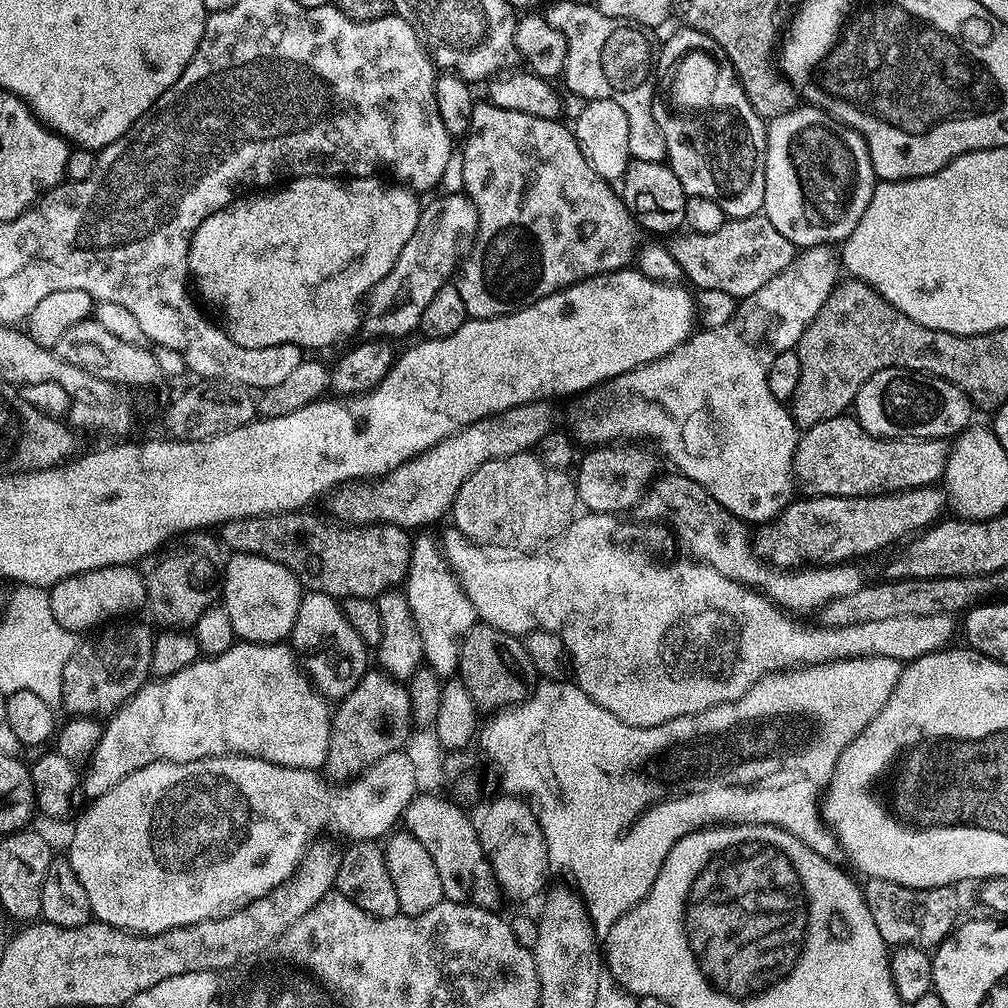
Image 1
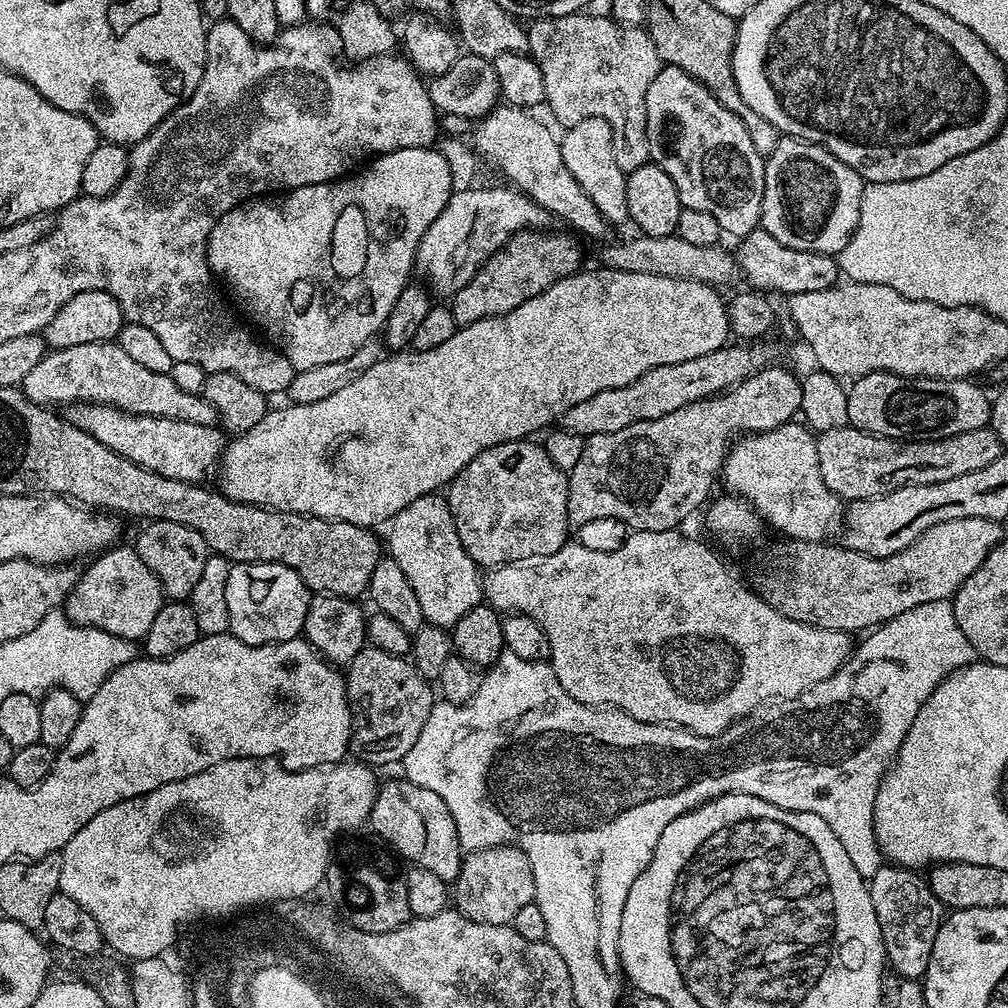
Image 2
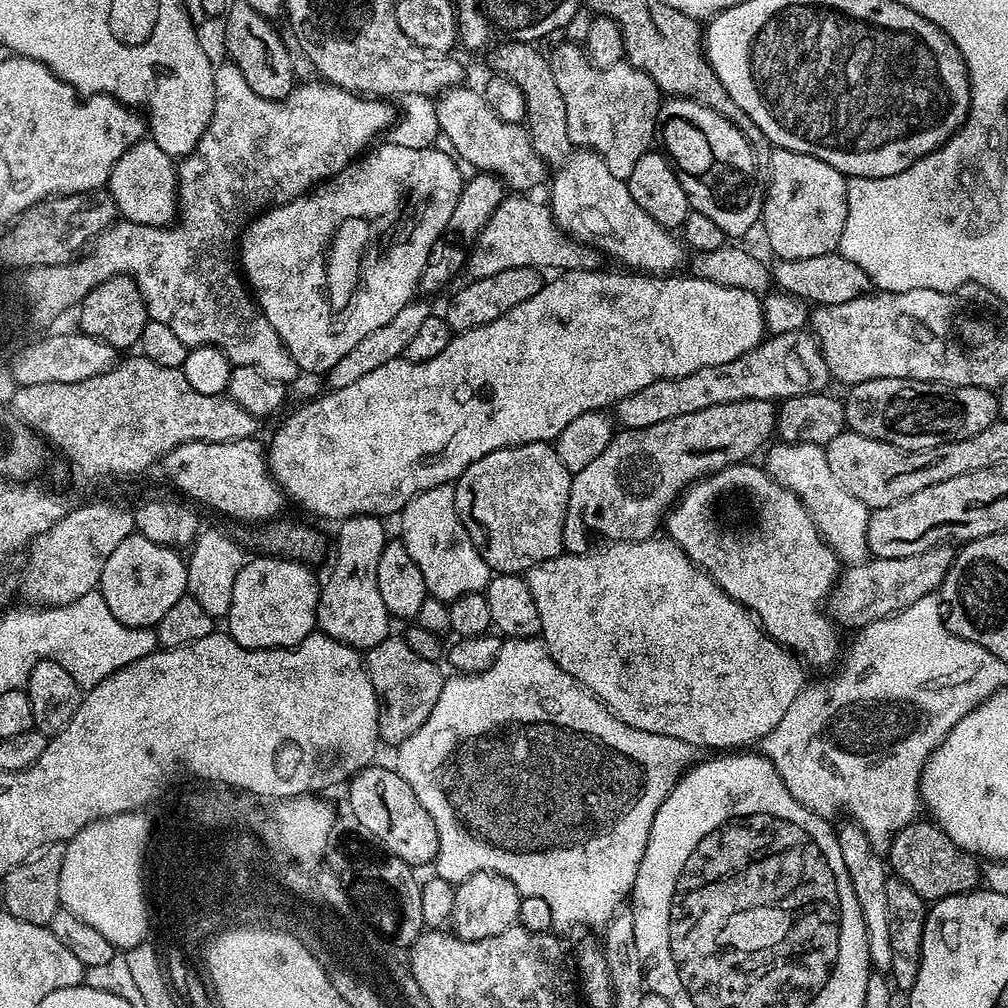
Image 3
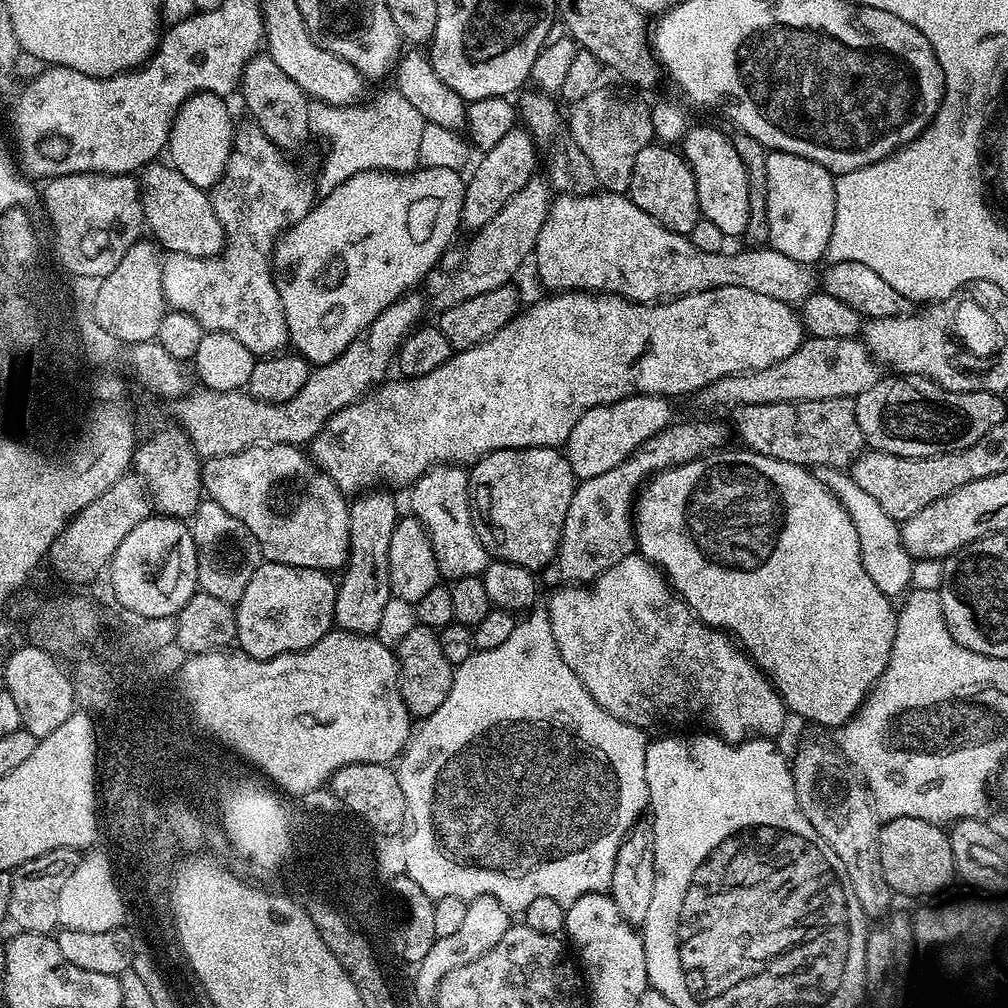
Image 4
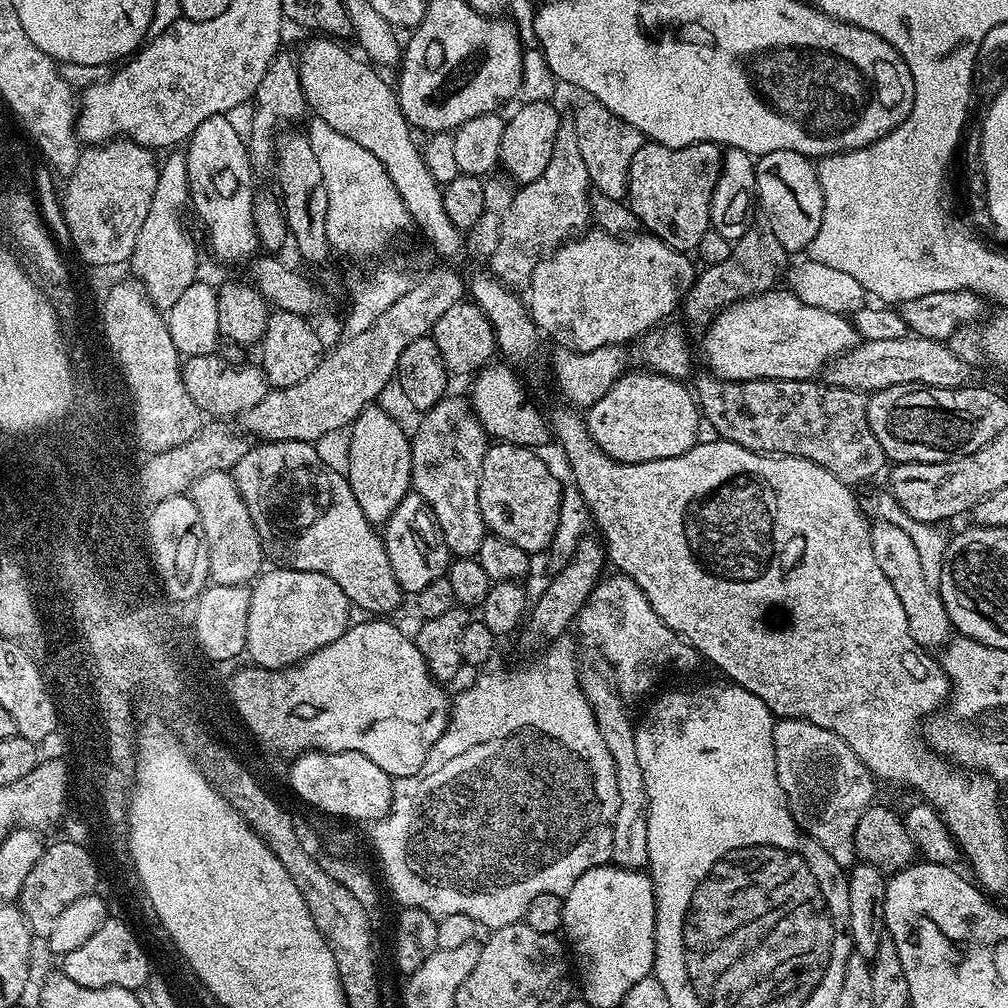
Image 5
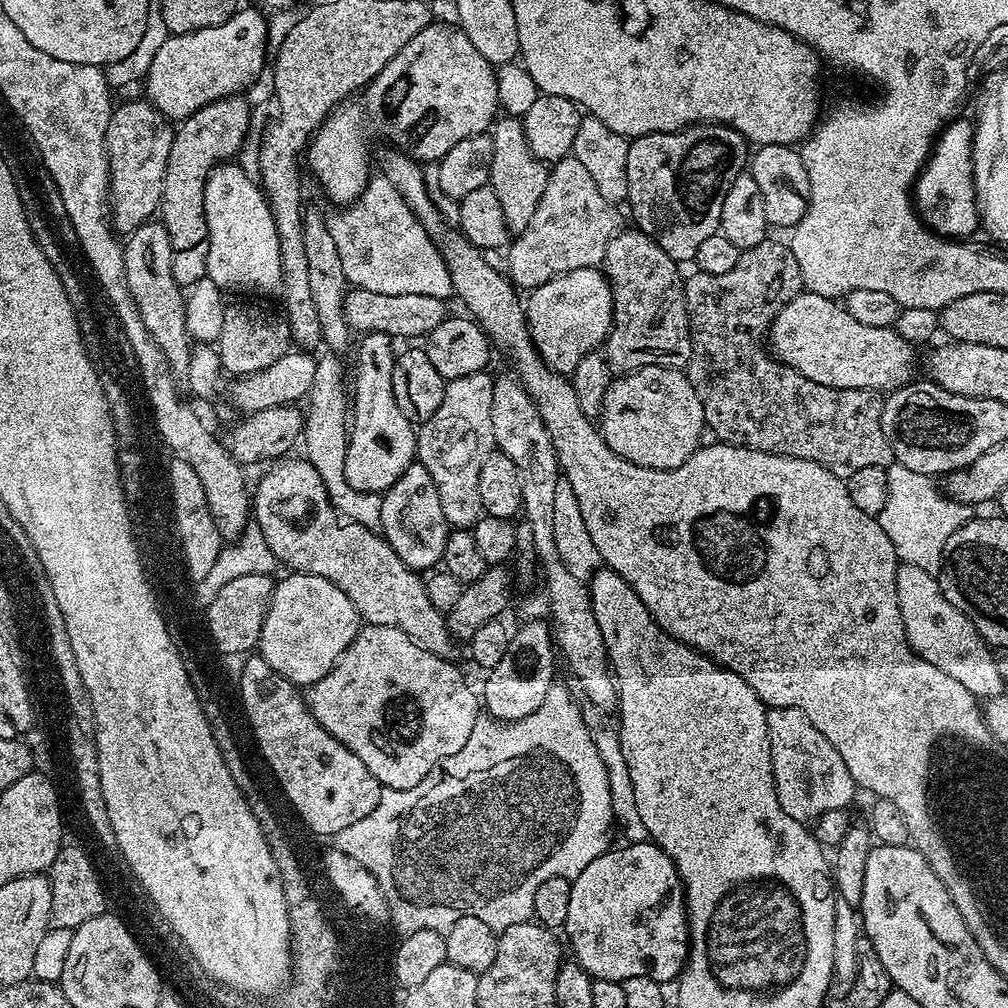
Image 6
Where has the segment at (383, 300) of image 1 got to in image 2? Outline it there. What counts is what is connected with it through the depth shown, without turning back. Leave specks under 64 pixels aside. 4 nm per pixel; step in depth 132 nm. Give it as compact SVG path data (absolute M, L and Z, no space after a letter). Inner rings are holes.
M511 186L503 187L484 188L481 192L476 192L475 187L453 191L442 213L438 214L438 218L434 218L434 222L422 236L416 251L414 268L418 274L420 272L428 278L427 283L437 297L438 295L445 296L445 298L454 296L457 290L461 289L480 268L483 268L488 258L512 237L512 233L544 230L549 227L550 214L541 204L534 203L529 196L524 195L523 192L517 192Z

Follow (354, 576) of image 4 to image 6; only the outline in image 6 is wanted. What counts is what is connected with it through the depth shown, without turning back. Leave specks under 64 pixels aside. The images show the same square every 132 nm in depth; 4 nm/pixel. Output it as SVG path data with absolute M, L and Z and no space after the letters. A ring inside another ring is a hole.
M385 339L380 345L372 344L367 346L362 342L356 352L356 370L354 372L354 392L352 388L352 399L350 402L350 431L348 434L348 449L346 450L345 476L346 482L350 487L360 492L372 492L383 494L387 492L398 478L417 459L416 438L417 429L412 421L406 418L402 410L398 407L398 402L394 398L394 366L396 365L396 349L394 350L395 341Z

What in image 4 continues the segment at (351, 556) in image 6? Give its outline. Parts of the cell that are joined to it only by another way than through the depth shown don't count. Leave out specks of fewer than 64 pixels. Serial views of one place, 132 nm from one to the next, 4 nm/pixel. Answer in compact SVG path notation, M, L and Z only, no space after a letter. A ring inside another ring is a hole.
M267 444L257 448L247 448L238 454L205 459L202 464L202 488L209 499L218 502L228 514L234 514L234 518L238 518L238 522L242 522L242 526L246 526L246 530L250 530L250 534L254 534L254 538L260 547L260 555L267 563L298 566L299 568L318 568L321 572L327 573L331 573L332 568L343 569L344 565L348 563L348 543L350 542L349 497L340 491L340 487L321 468L316 466L315 460L310 458L309 453L303 447L294 444Z

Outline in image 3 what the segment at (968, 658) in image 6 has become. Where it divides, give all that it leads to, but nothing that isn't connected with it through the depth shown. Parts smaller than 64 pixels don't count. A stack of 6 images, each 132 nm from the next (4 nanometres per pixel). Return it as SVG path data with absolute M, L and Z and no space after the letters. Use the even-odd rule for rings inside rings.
M783 442L774 444L767 449L769 452L766 471L803 502L810 518L820 531L820 537L831 546L841 565L863 564L870 556L868 551L870 509L862 502L858 502L858 498L854 498L850 490L845 490L838 482L838 478L834 478L821 445Z

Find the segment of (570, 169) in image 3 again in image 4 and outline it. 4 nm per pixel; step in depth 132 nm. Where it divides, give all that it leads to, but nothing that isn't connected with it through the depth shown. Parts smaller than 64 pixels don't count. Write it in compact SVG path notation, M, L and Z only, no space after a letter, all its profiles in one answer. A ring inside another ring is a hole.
M597 190L590 196L566 196L557 195L553 199L552 205L548 207L546 214L546 222L542 222L542 230L536 239L536 247L534 249L534 261L536 260L536 272L540 275L542 283L548 287L553 293L558 292L595 292L597 294L607 294L609 296L621 296L627 300L632 300L635 304L654 304L657 302L667 302L675 300L691 292L705 292L711 288L721 288L722 286L742 286L746 290L755 290L757 294L767 294L769 298L778 298L778 302L786 302L793 306L799 305L818 288L818 276L812 273L813 269L809 265L802 262L794 262L794 258L786 258L786 254L782 254L777 248L771 246L752 246L747 249L749 252L736 252L733 256L728 256L727 251L718 254L706 254L702 250L698 250L698 246L694 246L694 242L685 233L675 232L674 230L666 230L666 226L662 226L662 222L658 222L654 218L650 218L650 214L646 214L646 210L642 210L627 195L618 192L609 192L607 190Z

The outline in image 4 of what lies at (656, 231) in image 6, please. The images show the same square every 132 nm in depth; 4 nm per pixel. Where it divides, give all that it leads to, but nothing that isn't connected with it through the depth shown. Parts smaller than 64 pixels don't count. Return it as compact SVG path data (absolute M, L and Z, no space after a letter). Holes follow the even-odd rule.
M653 142L638 153L638 158L634 158L634 174L628 183L627 195L639 208L646 210L650 218L662 222L666 230L691 234L702 218L698 190L688 161L672 148L675 147Z

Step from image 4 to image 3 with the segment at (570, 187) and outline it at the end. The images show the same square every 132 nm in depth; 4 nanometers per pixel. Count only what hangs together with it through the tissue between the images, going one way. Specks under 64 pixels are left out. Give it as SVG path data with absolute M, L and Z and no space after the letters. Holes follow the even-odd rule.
M504 42L501 45L497 52L487 53L488 64L493 73L510 78L510 82L522 90L522 98L526 98L526 127L532 149L544 159L545 165L565 164L572 157L574 145L570 130L566 130L566 102L562 102L562 94L554 82L551 59L545 53L543 56L532 42Z

